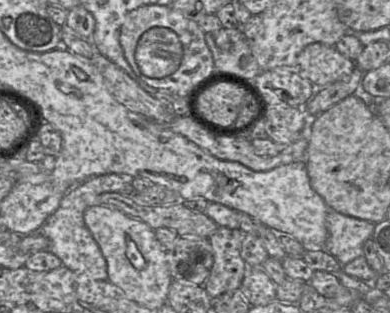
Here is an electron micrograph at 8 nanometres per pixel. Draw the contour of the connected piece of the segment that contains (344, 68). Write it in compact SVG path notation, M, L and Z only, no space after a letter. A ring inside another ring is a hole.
M323 43L307 45L297 56L295 64L295 69L318 88L350 75L356 67L355 61Z

